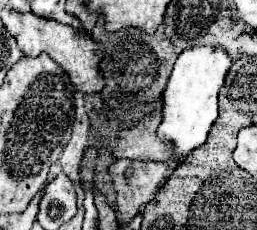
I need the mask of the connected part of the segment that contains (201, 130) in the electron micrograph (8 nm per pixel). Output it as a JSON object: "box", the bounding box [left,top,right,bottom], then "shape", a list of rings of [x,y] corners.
{"box":[158,46,230,158],"shape":[[[194,46],[178,56],[164,90],[162,124],[158,126],[158,136],[172,142],[168,152],[184,158],[206,142],[206,136],[218,118],[218,90],[224,86],[230,66],[230,54],[216,46]]]}

